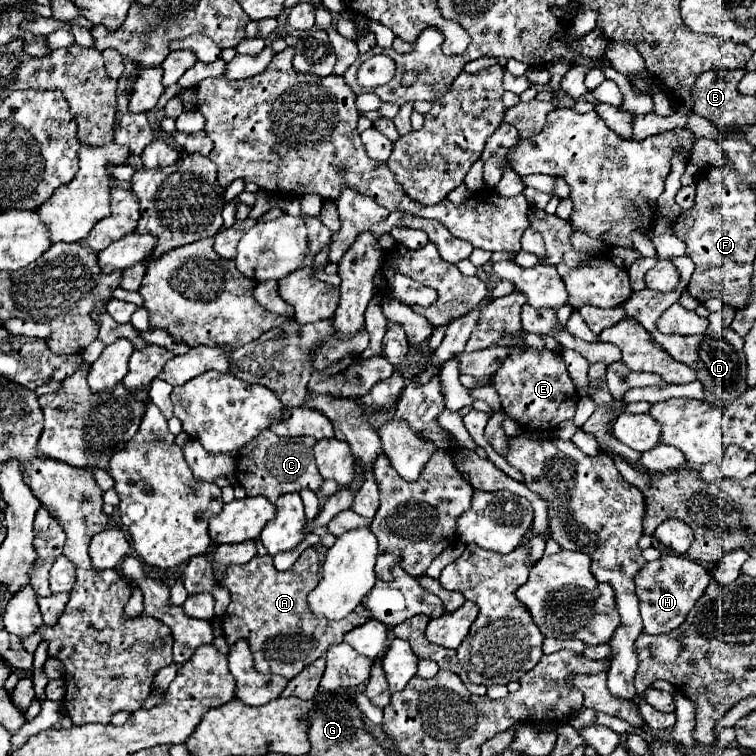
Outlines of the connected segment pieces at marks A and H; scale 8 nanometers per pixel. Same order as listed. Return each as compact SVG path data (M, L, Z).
M306 548L296 564L286 572L278 572L274 568L272 556L254 556L246 564L230 564L224 570L222 586L228 588L232 602L222 618L222 630L228 644L234 644L238 638L246 638L250 642L258 672L280 674L290 680L316 658L324 656L328 646L340 644L350 630L368 620L356 612L340 622L316 620L316 616L310 616L306 594L318 584L318 566L320 558L316 550Z
M664 554L642 568L636 578L636 594L640 598L640 614L646 634L668 634L678 628L696 600L702 596L712 576L694 560L676 554Z

